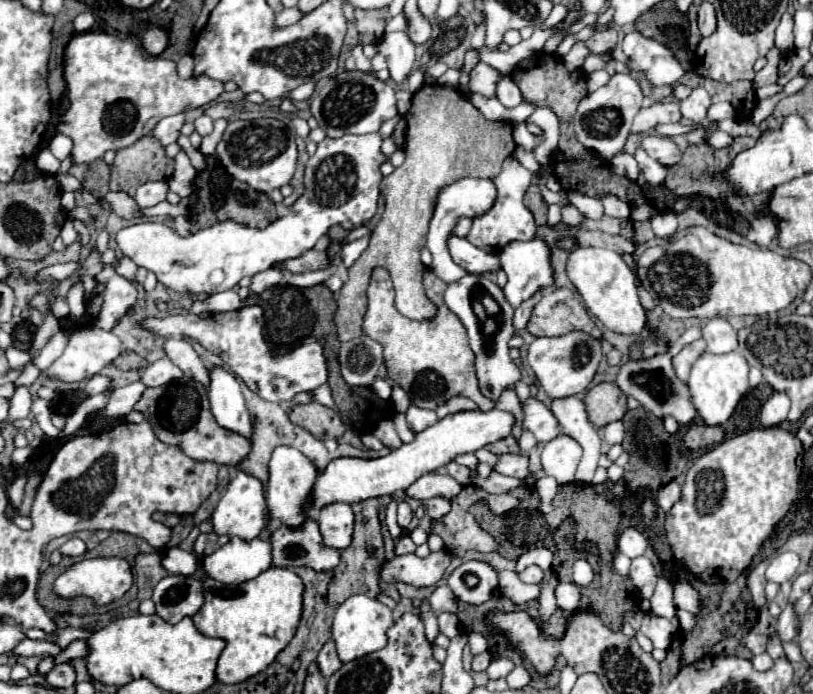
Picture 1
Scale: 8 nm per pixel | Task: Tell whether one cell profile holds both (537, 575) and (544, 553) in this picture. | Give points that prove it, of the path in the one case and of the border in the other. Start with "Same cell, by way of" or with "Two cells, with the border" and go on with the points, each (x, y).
Two cells, with the border (519, 574), (521, 571), (523, 571), (523, 569), (529, 567), (529, 565), (538, 565), (539, 567), (541, 567), (541, 569), (543, 569), (544, 572)

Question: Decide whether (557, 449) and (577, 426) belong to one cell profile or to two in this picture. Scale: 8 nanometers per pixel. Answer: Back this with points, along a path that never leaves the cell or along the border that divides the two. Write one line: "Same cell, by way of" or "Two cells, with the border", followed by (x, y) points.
Two cells, with the border (562, 434), (572, 437), (581, 445), (582, 459), (576, 470), (575, 482)

